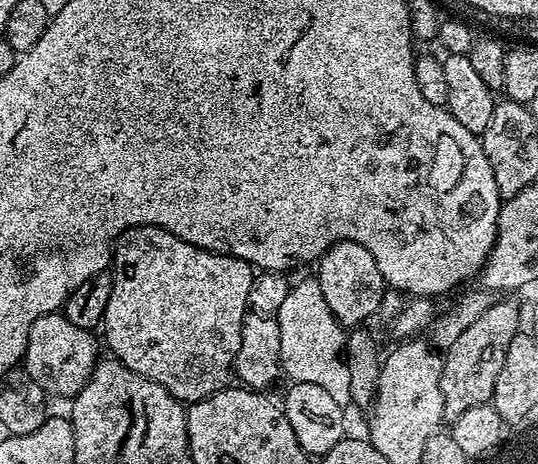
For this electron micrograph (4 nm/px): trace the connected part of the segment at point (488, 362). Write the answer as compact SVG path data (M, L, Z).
M494 301L488 308L451 344L451 348L444 351L441 359L441 391L443 392L443 408L445 409L444 421L452 424L467 408L484 406L492 403L493 393L495 392L495 380L499 380L499 372L503 369L503 360L507 356L507 348L511 340L516 338L521 326L521 314L517 311L517 306L513 302Z

